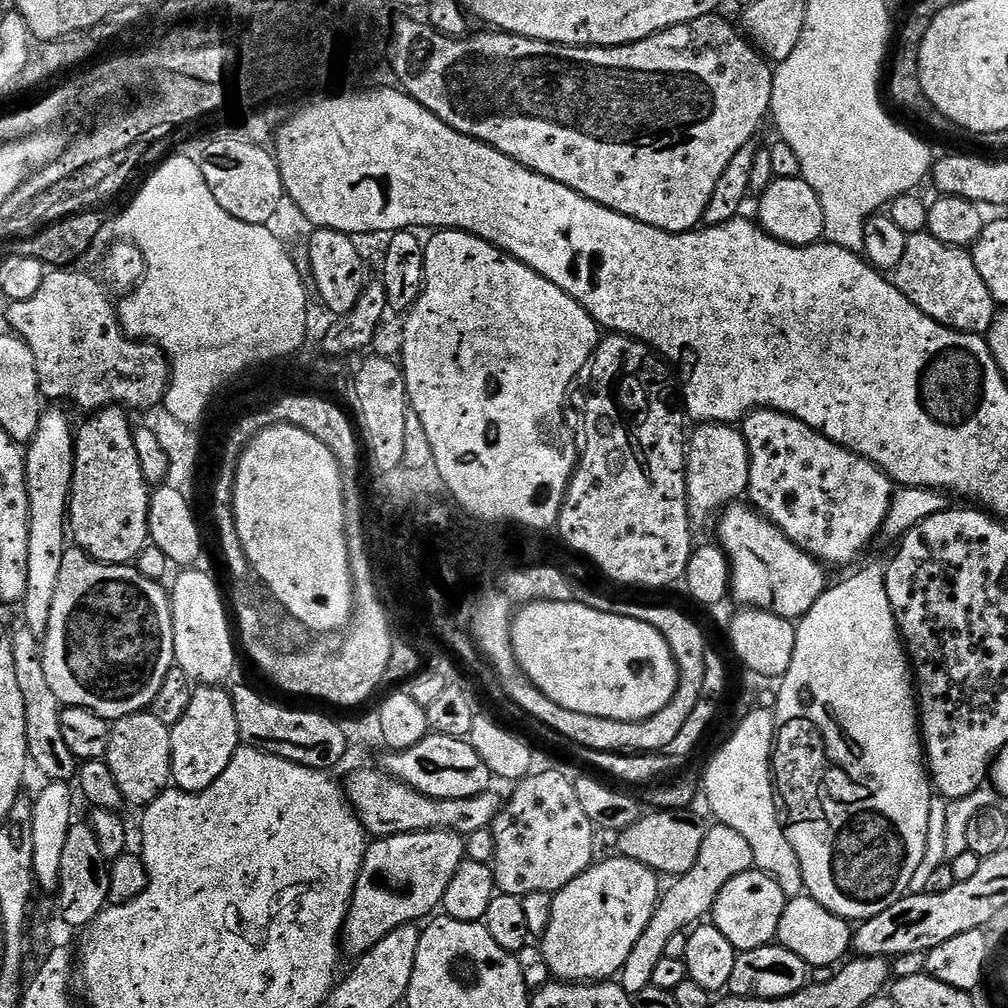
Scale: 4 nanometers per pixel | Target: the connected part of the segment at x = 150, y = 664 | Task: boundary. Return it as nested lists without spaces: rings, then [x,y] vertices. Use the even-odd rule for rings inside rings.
[[[75,546],[69,547],[62,558],[62,570],[58,574],[58,590],[54,590],[54,606],[50,606],[50,626],[42,637],[42,651],[46,666],[46,682],[50,682],[50,690],[58,694],[61,705],[69,708],[85,708],[102,719],[115,722],[135,712],[151,709],[154,697],[166,682],[166,674],[174,667],[174,622],[172,621],[172,602],[170,592],[161,581],[146,578],[135,566],[127,564],[103,564],[93,560],[87,552]]]

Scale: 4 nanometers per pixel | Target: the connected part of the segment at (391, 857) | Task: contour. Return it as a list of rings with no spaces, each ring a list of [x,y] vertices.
[[[447,828],[373,839],[364,851],[362,870],[344,919],[343,951],[359,958],[396,928],[431,917],[443,905],[446,886],[466,859],[464,841],[460,833]]]

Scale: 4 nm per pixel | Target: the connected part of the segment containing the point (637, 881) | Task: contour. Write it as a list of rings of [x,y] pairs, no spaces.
[[[619,854],[613,860],[593,863],[574,882],[570,882],[552,898],[550,922],[546,926],[538,947],[546,954],[546,966],[550,966],[552,976],[560,982],[608,982],[624,969],[634,942],[642,938],[642,930],[650,922],[656,904],[662,895],[662,880],[651,868],[642,862],[634,862]]]

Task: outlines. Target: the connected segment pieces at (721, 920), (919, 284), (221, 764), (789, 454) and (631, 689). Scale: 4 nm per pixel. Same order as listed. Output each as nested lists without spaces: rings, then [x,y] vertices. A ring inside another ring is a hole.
[[[759,870],[743,872],[722,886],[712,907],[710,920],[718,930],[722,930],[722,934],[726,934],[730,946],[734,946],[737,953],[758,950],[776,940],[785,903],[784,891],[775,878]]]
[[[926,230],[909,235],[892,281],[924,314],[959,332],[987,335],[998,311],[997,302],[974,266],[971,253],[938,241]]]
[[[200,686],[193,691],[190,707],[172,730],[172,784],[181,792],[201,792],[230,766],[230,758],[242,746],[238,714],[234,714],[231,691],[224,686]]]
[[[757,408],[742,421],[750,454],[747,499],[790,542],[825,565],[848,564],[881,531],[894,482],[865,456],[843,448],[796,416]]]
[[[534,601],[524,604],[515,613],[512,622],[513,652],[516,654],[516,663],[519,670],[524,671],[521,673],[535,688],[542,690],[542,694],[546,694],[546,698],[550,698],[551,701],[558,703],[574,714],[590,715],[598,720],[602,718],[618,719],[621,722],[648,719],[652,715],[657,714],[674,698],[679,682],[679,670],[676,667],[674,654],[671,653],[671,648],[667,645],[666,638],[662,638],[662,634],[658,634],[658,630],[654,630],[654,626],[650,626],[641,620],[619,616],[613,612],[603,612],[588,602],[585,602],[585,604],[578,603],[573,601]]]

